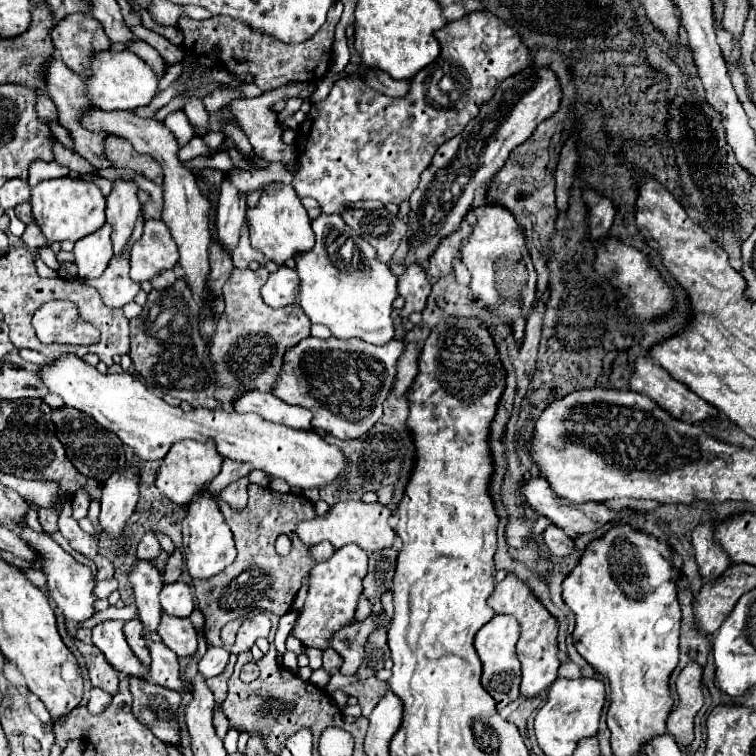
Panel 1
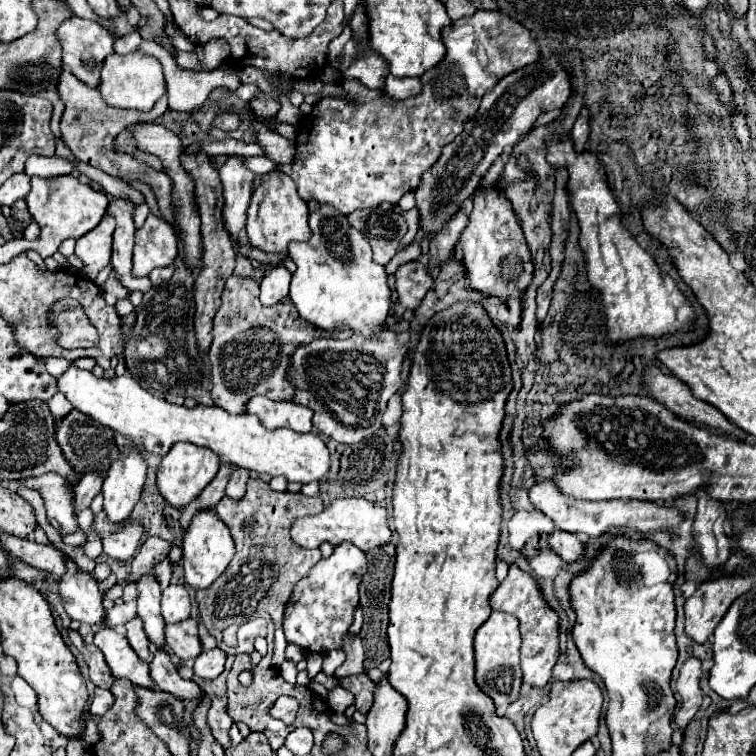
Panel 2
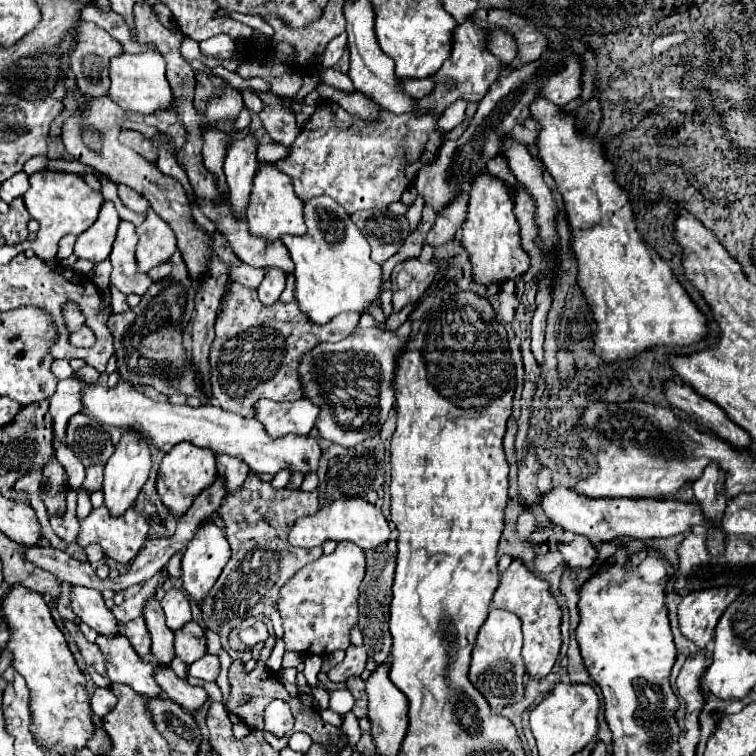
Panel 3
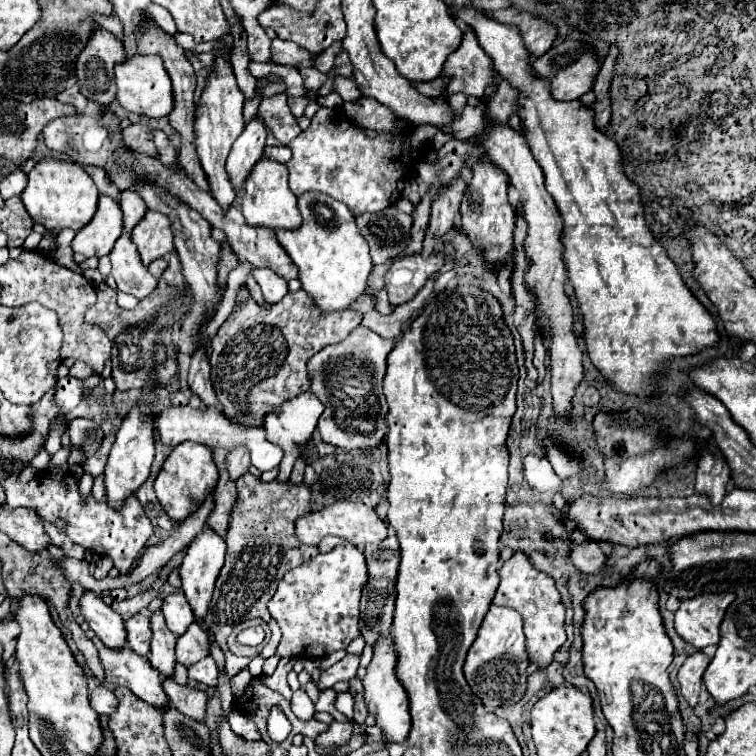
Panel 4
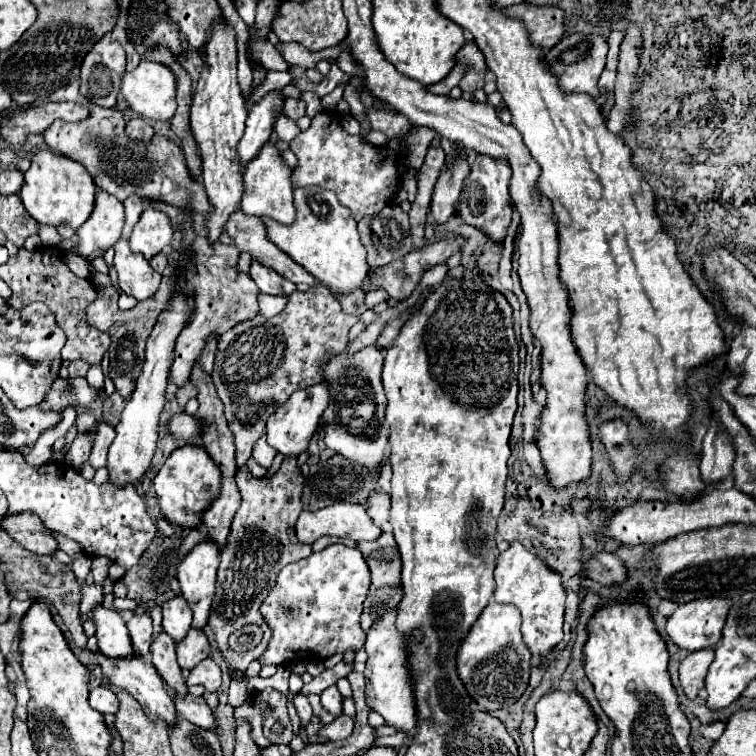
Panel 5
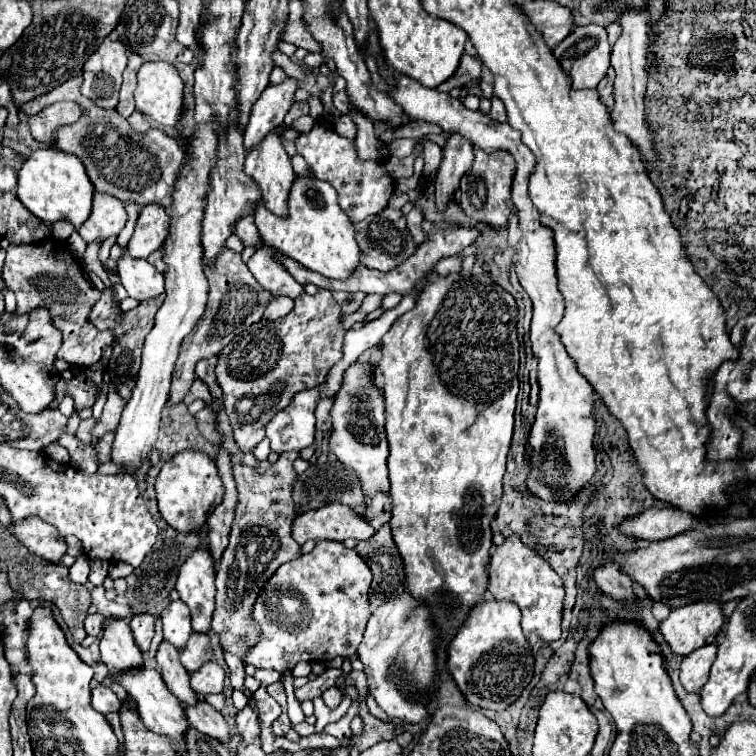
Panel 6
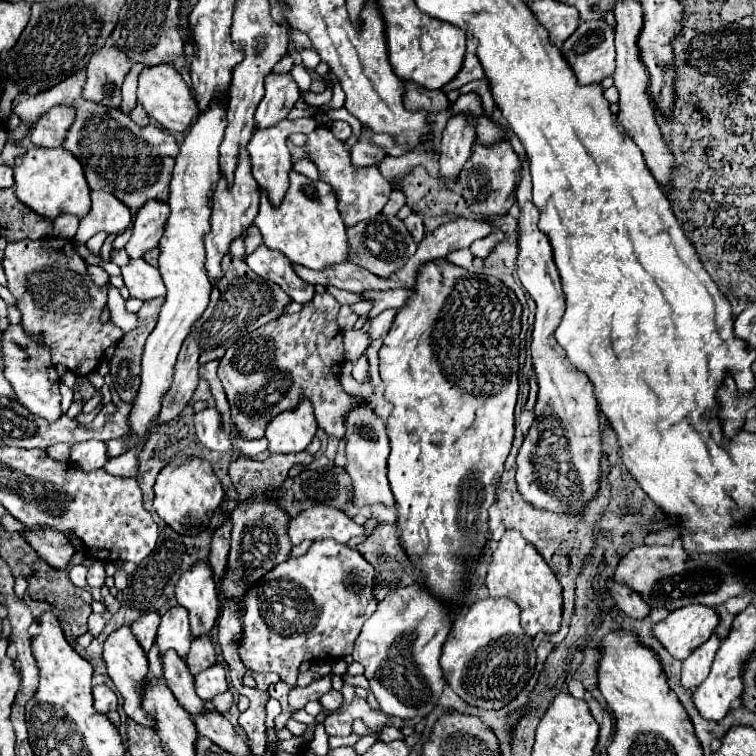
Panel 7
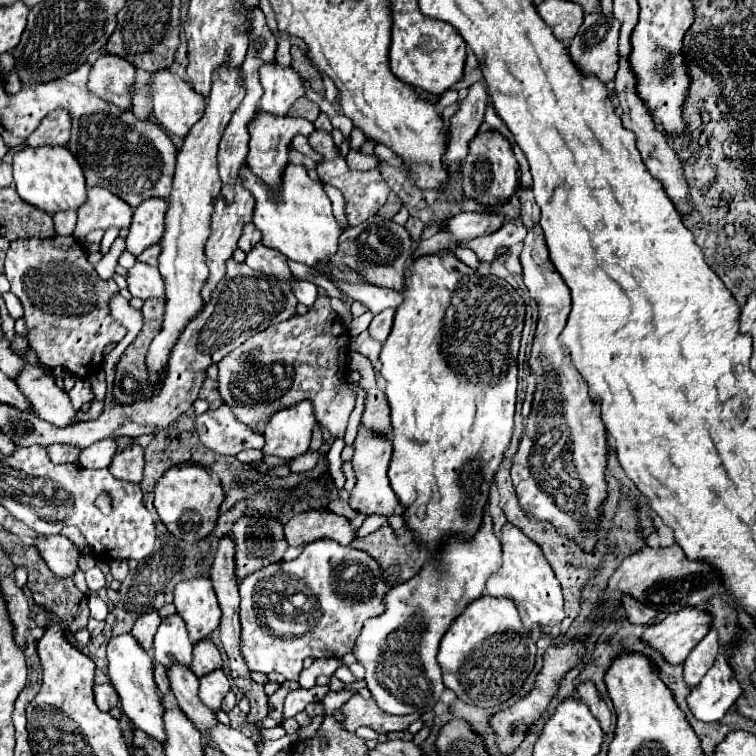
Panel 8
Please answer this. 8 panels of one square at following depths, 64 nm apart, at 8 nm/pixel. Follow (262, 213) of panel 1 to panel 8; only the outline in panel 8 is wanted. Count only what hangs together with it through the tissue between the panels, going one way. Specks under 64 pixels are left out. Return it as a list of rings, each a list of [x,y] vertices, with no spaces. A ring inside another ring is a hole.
[[[260,110],[258,114],[254,114],[254,122],[250,122],[250,150],[248,150],[248,156],[246,156],[246,164],[272,190],[280,190],[282,172],[288,164],[288,146],[290,146],[292,138],[298,136],[298,134],[308,136],[312,130],[314,130],[314,124],[308,122],[306,118],[290,118],[290,116],[278,118],[274,114],[266,114],[266,112]]]

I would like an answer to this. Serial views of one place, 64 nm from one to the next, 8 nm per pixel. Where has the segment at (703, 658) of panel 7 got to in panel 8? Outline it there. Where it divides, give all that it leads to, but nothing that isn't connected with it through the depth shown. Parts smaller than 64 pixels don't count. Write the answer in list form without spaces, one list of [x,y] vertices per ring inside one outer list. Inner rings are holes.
[[[712,628],[700,642],[698,646],[692,648],[690,656],[684,662],[684,680],[690,688],[694,688],[704,674],[712,668],[716,656],[720,652],[720,644],[718,644],[718,632]]]

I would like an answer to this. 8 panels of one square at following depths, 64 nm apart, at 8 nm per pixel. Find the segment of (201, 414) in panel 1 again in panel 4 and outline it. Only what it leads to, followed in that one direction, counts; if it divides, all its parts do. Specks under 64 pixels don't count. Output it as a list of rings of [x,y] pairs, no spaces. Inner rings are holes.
[[[172,406],[172,408],[164,408],[164,412],[160,416],[154,416],[154,430],[158,432],[162,444],[166,446],[178,446],[186,440],[190,442],[198,442],[198,444],[204,444],[204,446],[210,446],[210,448],[226,448],[226,450],[234,450],[238,446],[246,446],[252,454],[252,464],[266,472],[266,470],[272,470],[280,464],[284,452],[280,446],[276,444],[270,444],[266,440],[266,432],[264,428],[248,428],[248,426],[240,426],[240,424],[234,424],[230,422],[218,408],[190,408],[190,406]]]

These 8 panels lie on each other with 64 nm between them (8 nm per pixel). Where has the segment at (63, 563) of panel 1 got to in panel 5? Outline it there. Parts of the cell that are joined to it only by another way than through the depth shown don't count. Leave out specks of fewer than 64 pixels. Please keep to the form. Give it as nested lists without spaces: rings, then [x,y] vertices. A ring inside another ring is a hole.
[[[98,606],[98,608],[94,608],[92,620],[96,626],[98,648],[104,656],[110,656],[110,658],[134,656],[128,628],[116,610],[106,608],[106,606]]]

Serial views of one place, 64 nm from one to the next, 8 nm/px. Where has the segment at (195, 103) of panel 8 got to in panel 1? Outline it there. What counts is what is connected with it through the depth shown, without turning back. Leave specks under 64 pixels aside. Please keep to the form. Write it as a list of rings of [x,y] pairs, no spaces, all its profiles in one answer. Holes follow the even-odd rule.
[[[100,52],[92,58],[92,78],[86,78],[86,92],[100,110],[134,110],[148,106],[158,92],[158,76],[154,68],[132,52]]]

